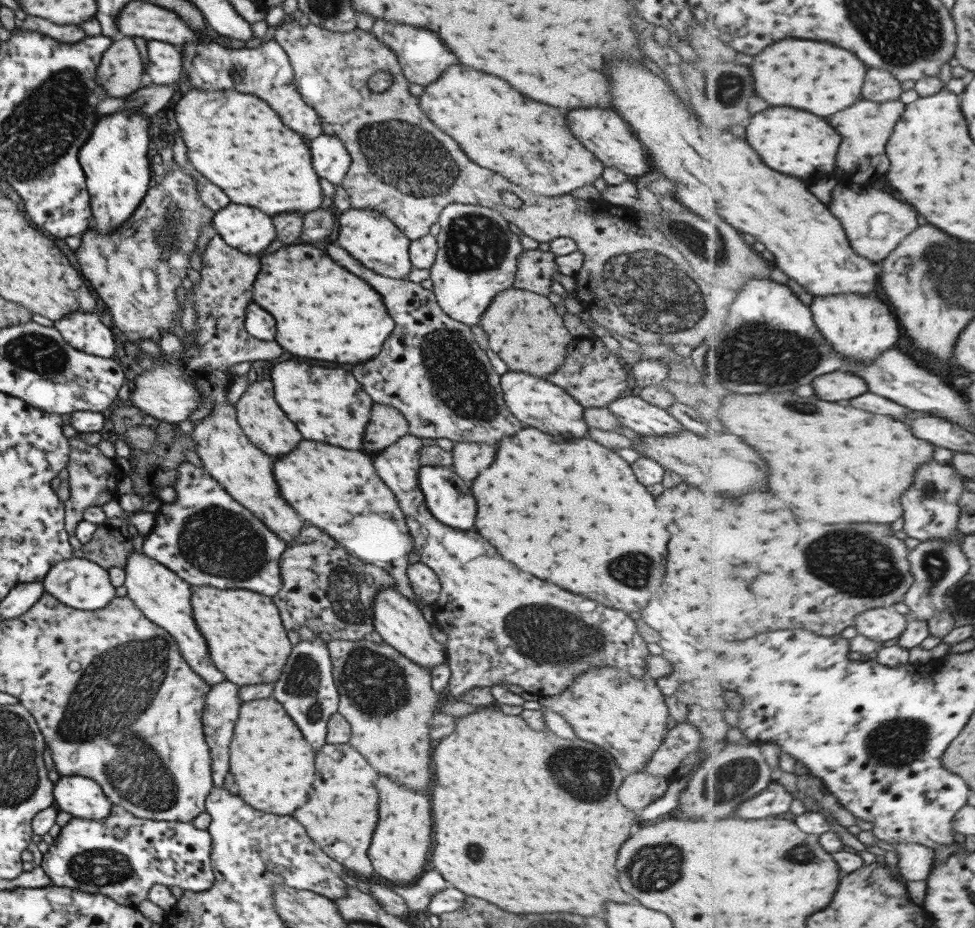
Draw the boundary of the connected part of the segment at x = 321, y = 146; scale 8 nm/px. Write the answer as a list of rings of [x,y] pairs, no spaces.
[[[323,132],[310,139],[310,152],[318,177],[340,185],[351,165],[351,156],[344,143],[338,137]]]

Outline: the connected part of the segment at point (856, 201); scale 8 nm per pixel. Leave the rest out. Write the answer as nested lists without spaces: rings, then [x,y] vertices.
[[[858,180],[854,188],[838,186],[834,192],[834,202],[829,206],[831,211],[843,222],[847,228],[852,246],[860,256],[870,258],[872,262],[882,264],[902,244],[912,232],[920,228],[918,210],[896,198],[890,192],[874,188],[870,183]]]

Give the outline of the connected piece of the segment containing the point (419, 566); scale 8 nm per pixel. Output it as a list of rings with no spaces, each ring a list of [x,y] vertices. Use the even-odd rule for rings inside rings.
[[[418,561],[407,568],[408,582],[413,592],[427,604],[432,604],[440,594],[441,585],[436,574],[425,563]]]

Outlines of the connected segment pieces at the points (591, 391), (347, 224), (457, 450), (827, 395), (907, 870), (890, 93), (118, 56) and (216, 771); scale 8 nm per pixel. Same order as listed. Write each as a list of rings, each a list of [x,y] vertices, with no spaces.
[[[597,336],[573,339],[567,348],[565,361],[546,380],[563,388],[584,408],[602,408],[619,399],[626,388],[630,388],[628,372],[618,354],[612,353]]]
[[[348,209],[338,218],[338,244],[356,256],[366,268],[380,276],[394,279],[408,279],[413,269],[409,248],[411,240],[381,212],[372,209]]]
[[[458,442],[452,447],[452,470],[464,481],[474,480],[494,460],[496,446],[482,442]]]
[[[836,372],[832,376],[822,376],[814,382],[814,386],[822,400],[832,400],[832,402],[850,400],[870,392],[870,386],[866,384],[866,380],[850,372]]]
[[[913,842],[893,844],[899,856],[900,873],[909,881],[924,881],[934,872],[935,848]]]
[[[870,68],[868,80],[864,86],[864,98],[876,100],[876,102],[890,102],[901,100],[905,88],[902,88],[902,81],[888,70]]]
[[[130,37],[112,42],[98,66],[98,84],[108,97],[126,98],[145,85],[140,50]]]
[[[225,680],[213,684],[205,696],[203,733],[211,752],[213,784],[224,786],[228,772],[228,744],[232,742],[234,722],[240,708],[239,686]]]

